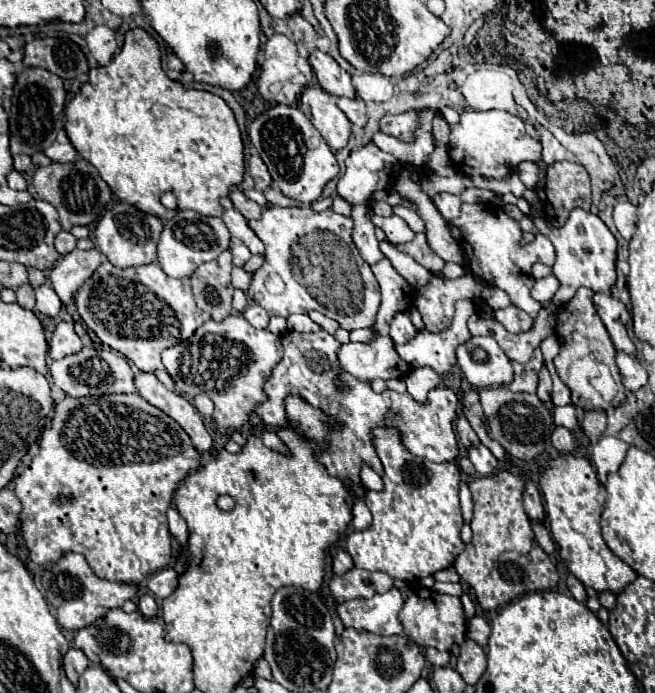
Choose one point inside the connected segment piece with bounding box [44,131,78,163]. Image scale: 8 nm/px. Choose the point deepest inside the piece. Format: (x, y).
(61, 151)

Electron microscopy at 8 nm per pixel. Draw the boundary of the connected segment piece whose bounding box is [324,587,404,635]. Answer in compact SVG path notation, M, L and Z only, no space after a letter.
M396 587L384 595L376 593L372 599L352 599L340 605L336 605L334 599L324 599L324 603L338 611L338 617L346 627L366 629L378 635L400 635L404 631L398 619L404 599Z

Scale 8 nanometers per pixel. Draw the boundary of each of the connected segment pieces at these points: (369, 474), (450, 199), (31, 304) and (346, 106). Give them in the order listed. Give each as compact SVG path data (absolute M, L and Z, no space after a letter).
M362 465L362 485L370 491L382 491L384 489L384 483L382 483L382 477L378 473L374 473L368 465Z
M438 193L434 199L434 205L436 209L440 211L440 215L446 219L446 221L452 221L460 215L460 199L456 195L450 195L450 193Z
M24 283L24 285L20 285L18 287L18 291L16 291L16 295L18 295L18 303L22 305L22 307L26 307L26 309L34 309L36 307L36 297L34 297L34 287L30 285L30 283Z
M342 97L342 99L338 99L338 107L344 111L344 115L350 119L352 125L356 125L356 127L360 127L360 129L366 127L368 117L366 117L364 101L362 101L360 97L356 97L356 99L346 99L346 97Z

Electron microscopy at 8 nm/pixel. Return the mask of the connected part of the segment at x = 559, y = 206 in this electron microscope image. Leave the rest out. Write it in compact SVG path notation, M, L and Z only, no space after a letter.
M538 161L538 185L536 185L536 193L544 205L544 215L546 221L554 227L562 227L570 215L572 209L580 207L584 211L590 209L590 177L586 173L586 169L578 163L570 163L570 161L558 161L552 165L546 165L544 161Z

